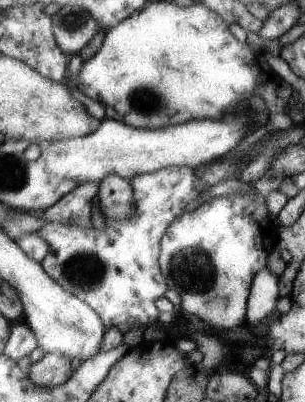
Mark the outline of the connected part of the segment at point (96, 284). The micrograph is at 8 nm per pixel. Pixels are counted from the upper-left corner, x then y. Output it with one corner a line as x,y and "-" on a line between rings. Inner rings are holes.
169,167
149,174
136,176
130,180
133,185
134,199
139,205
139,215
123,224
106,224
105,233
98,229
81,230
76,226
61,224
60,222
49,221
40,231
40,234
51,247
51,252
41,264
44,269
55,279
61,281
70,291
93,307
103,319
106,327
122,325
126,321
136,320
143,328
160,327
158,317
160,309
156,301
168,291
170,283
165,276
161,266
161,239
165,236
166,230
182,214
186,213
185,205
193,200
198,192
208,186
201,182
189,167

